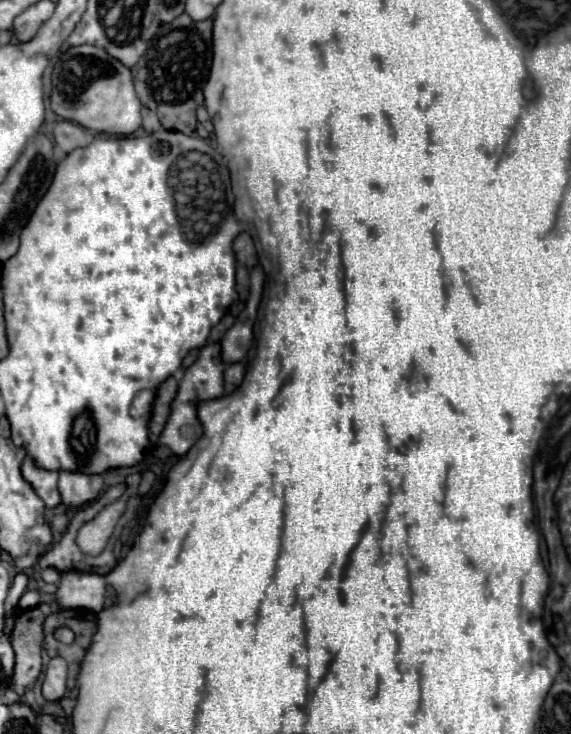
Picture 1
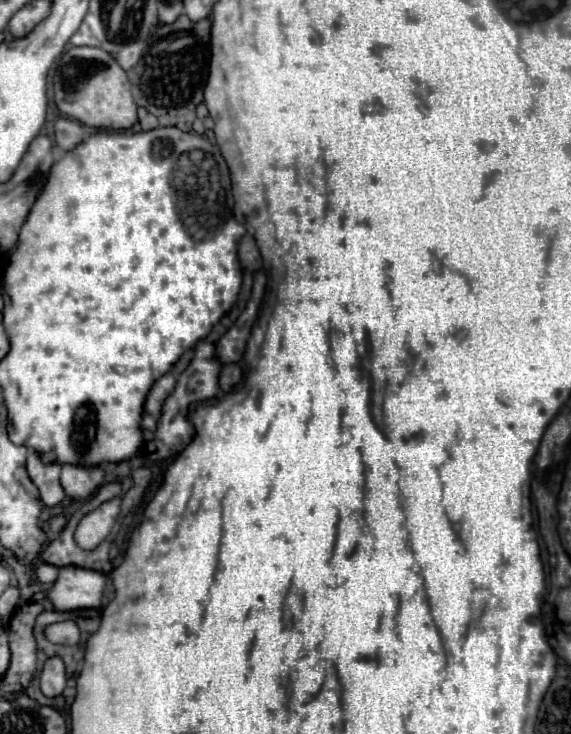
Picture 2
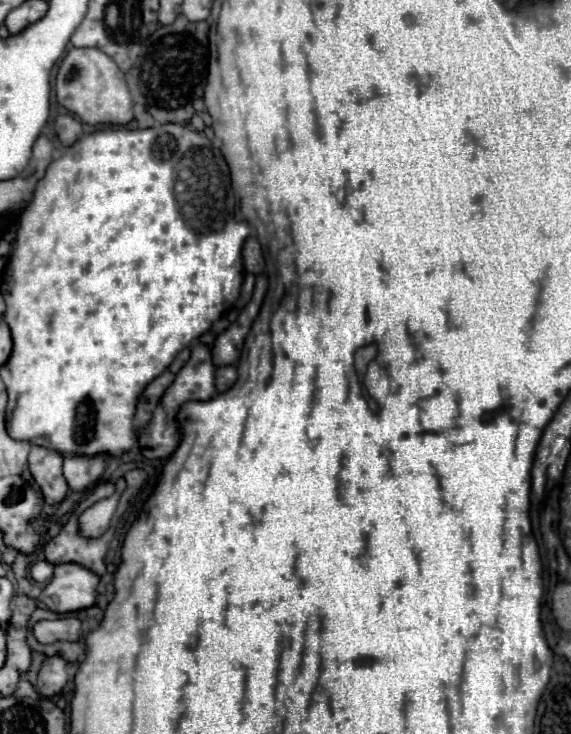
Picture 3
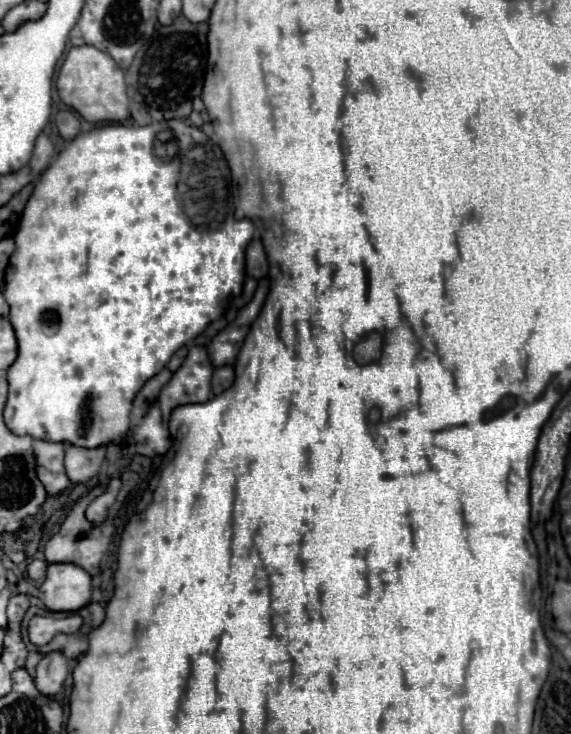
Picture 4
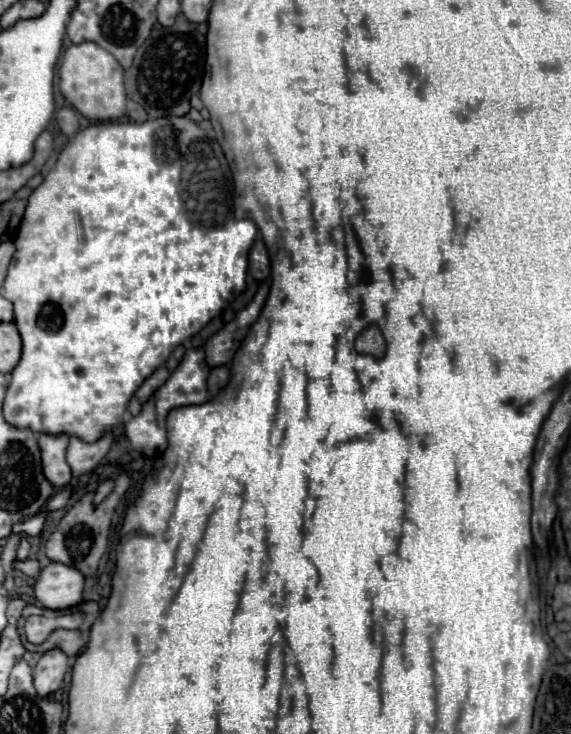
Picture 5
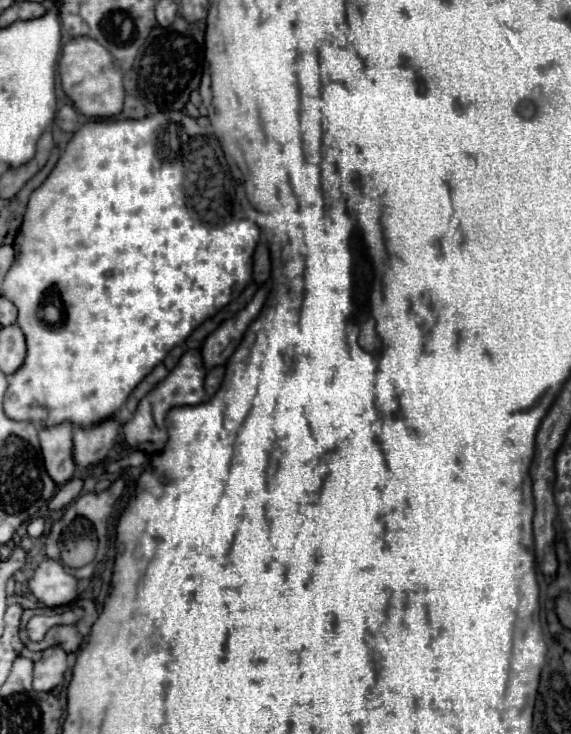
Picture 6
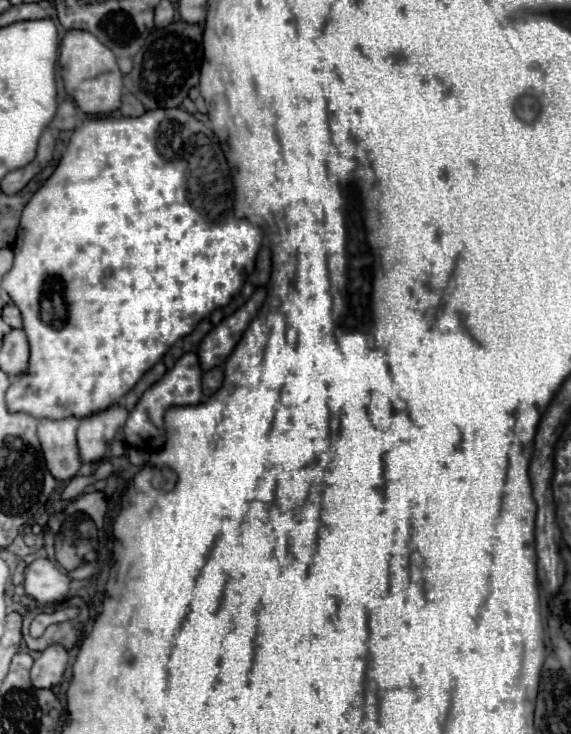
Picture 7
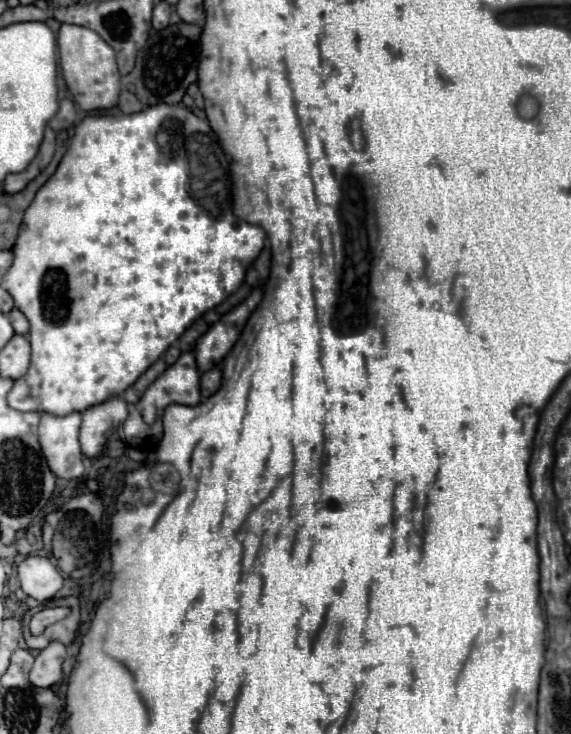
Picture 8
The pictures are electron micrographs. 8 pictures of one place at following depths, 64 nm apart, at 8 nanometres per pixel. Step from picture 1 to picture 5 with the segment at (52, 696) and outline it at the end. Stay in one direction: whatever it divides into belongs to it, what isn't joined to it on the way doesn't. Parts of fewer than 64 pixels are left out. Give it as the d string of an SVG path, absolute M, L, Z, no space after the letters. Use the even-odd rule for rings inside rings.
M54 648L42 654L40 662L34 668L34 686L40 696L48 696L62 686L64 674L68 668L68 658L62 650Z

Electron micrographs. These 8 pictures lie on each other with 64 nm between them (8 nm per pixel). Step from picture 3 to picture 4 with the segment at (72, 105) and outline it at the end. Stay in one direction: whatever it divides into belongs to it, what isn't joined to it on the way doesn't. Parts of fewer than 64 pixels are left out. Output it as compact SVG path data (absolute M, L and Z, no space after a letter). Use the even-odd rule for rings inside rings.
M76 46L64 58L64 64L58 72L56 90L60 100L74 108L88 122L122 122L130 118L128 112L128 94L124 84L124 72L106 52L92 46Z

